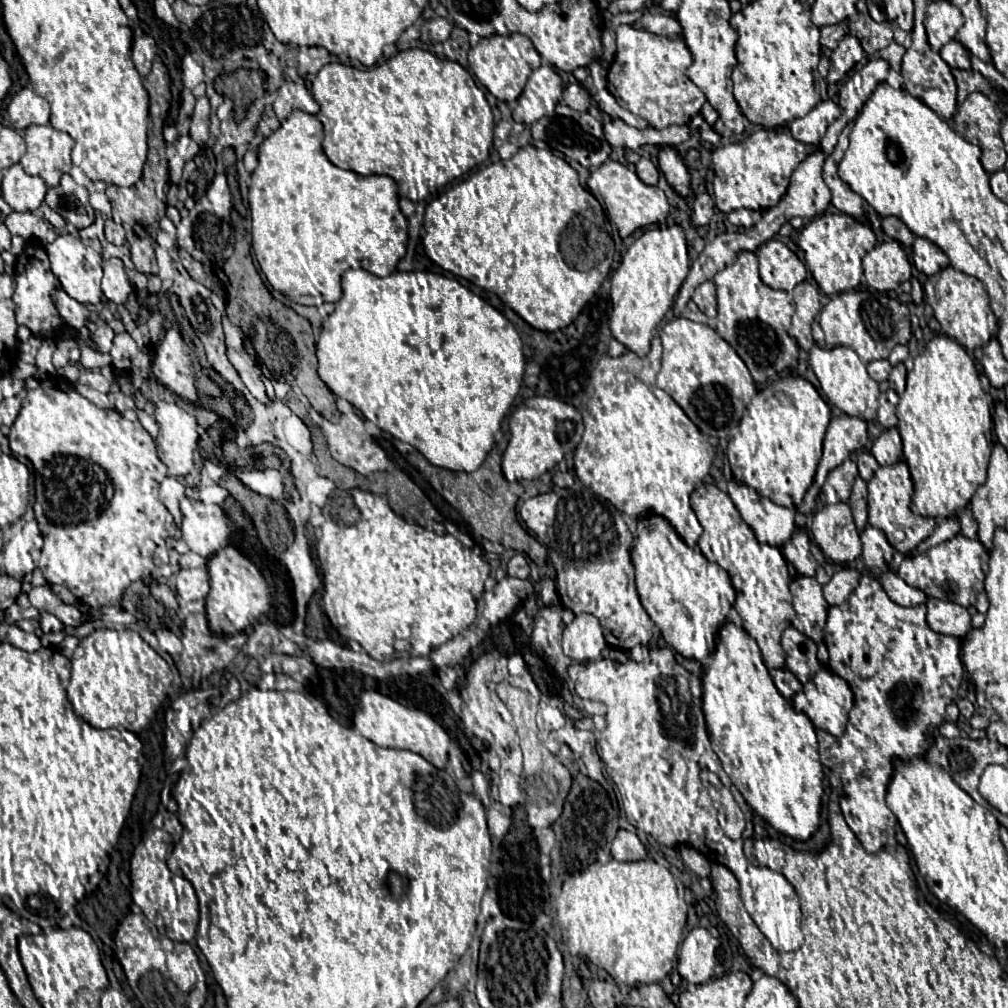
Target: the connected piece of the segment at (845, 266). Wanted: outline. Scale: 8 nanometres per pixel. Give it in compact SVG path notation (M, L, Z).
M824 213L804 227L798 245L804 253L804 265L816 279L818 287L826 295L838 295L842 291L854 291L860 285L862 253L868 253L876 245L876 237L870 227L864 227L848 215Z

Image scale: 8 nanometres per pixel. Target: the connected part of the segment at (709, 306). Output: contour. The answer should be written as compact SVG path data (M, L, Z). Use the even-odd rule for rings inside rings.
M702 283L694 291L692 301L698 305L698 309L702 313L706 313L708 317L716 317L716 287L714 287L714 283Z

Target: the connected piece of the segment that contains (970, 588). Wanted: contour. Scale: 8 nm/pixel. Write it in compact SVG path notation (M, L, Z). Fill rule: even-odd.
M956 535L946 543L930 547L926 553L904 557L904 561L898 567L898 575L908 585L924 591L928 597L970 607L976 603L976 595L984 589L986 567L988 567L988 551L984 549L984 545L978 539L966 539L964 535Z

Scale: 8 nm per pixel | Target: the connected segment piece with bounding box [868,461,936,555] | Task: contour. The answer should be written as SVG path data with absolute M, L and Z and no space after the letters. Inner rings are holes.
M898 461L896 465L888 467L878 467L874 477L868 481L868 523L872 527L882 529L890 543L894 545L894 549L898 549L902 555L910 555L924 539L930 537L936 525L936 519L920 517L910 509L912 495L914 483L904 461Z

